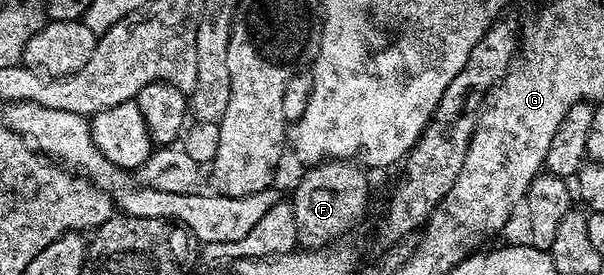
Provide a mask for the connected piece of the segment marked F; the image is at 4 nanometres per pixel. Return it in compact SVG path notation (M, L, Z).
M325 160L305 172L308 173L297 182L296 193L290 197L298 226L298 244L304 250L326 248L343 241L347 237L344 235L363 218L368 206L369 173L352 160Z

